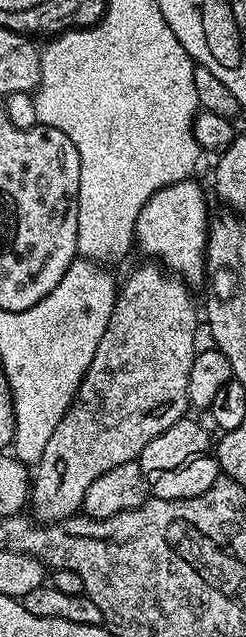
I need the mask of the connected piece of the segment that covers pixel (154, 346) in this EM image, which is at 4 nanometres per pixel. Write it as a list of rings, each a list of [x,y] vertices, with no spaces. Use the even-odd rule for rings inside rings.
[[[145,262],[142,268],[137,268],[125,281],[120,281],[117,288],[117,300],[113,304],[111,310],[111,318],[107,322],[107,330],[103,330],[103,338],[99,338],[99,346],[95,350],[95,358],[91,358],[91,366],[87,370],[85,379],[82,380],[77,397],[71,402],[71,406],[63,414],[63,418],[59,422],[59,426],[55,426],[55,434],[51,434],[51,439],[47,442],[46,448],[43,450],[43,458],[35,466],[35,475],[31,480],[31,509],[32,515],[36,517],[42,524],[56,524],[66,520],[68,516],[76,516],[82,511],[85,503],[85,495],[91,486],[91,482],[95,482],[95,478],[99,478],[107,470],[111,470],[115,466],[123,466],[124,464],[132,464],[140,457],[142,450],[147,446],[147,442],[151,442],[155,438],[159,438],[159,434],[163,434],[163,430],[167,430],[171,426],[175,426],[175,422],[179,422],[186,415],[185,411],[190,411],[189,395],[187,394],[187,378],[191,378],[191,366],[193,358],[197,355],[198,345],[193,345],[193,335],[197,332],[197,320],[199,324],[199,308],[193,305],[193,296],[190,285],[186,284],[180,276],[166,270],[160,263]]]

